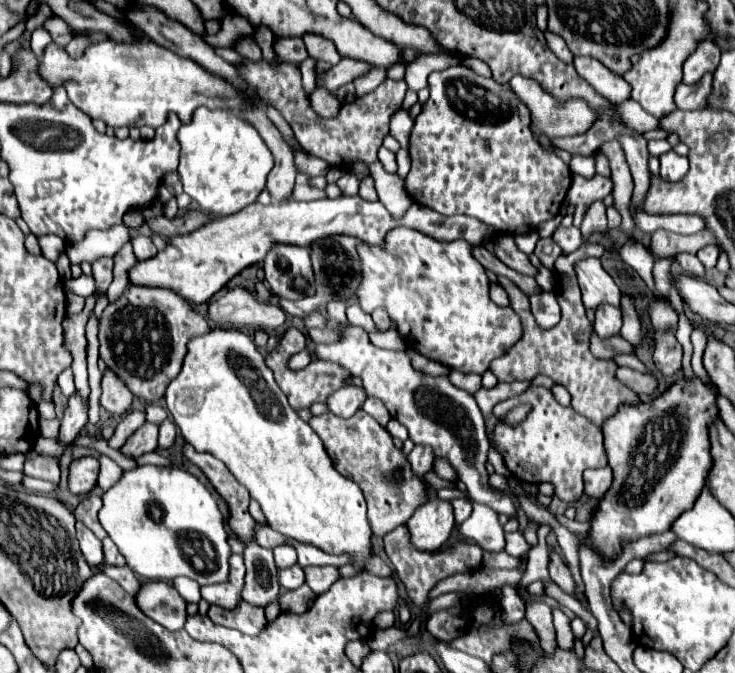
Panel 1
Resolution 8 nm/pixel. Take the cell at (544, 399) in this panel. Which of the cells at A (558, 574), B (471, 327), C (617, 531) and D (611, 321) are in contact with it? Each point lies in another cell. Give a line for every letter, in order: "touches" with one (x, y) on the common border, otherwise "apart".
A: apart
B: apart
C: touches (604, 445)
D: apart

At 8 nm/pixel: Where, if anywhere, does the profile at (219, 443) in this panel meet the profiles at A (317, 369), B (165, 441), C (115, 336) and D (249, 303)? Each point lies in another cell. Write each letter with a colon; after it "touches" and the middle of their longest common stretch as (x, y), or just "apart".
A: touches (278, 384)
B: touches (174, 423)
C: touches (186, 347)
D: touches (230, 328)

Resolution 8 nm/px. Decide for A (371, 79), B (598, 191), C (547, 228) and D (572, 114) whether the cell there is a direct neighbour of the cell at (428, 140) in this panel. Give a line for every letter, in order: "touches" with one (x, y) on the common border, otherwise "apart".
A: apart
B: touches (569, 186)
C: touches (546, 220)
D: touches (526, 107)

